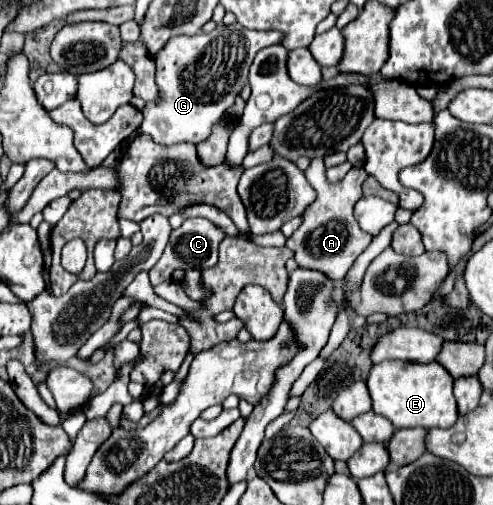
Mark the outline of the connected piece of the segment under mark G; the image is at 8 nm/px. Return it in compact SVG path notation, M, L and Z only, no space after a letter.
M241 24L217 26L211 34L175 36L155 56L159 100L145 104L141 132L151 136L157 144L169 146L177 142L199 144L211 134L211 126L219 122L221 114L233 106L235 94L245 86L249 66L255 54L271 44L277 44L281 34L275 30L253 32Z

